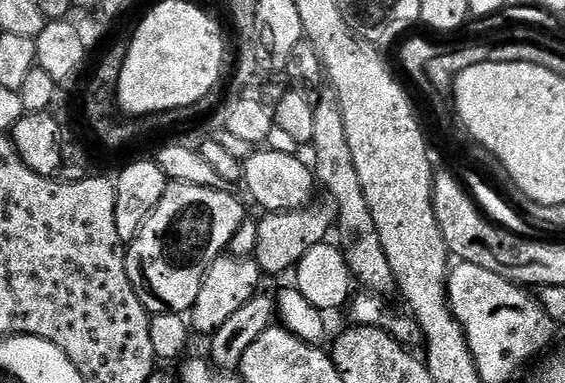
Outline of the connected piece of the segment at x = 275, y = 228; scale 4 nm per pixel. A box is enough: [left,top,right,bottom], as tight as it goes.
[253,201,337,276]

